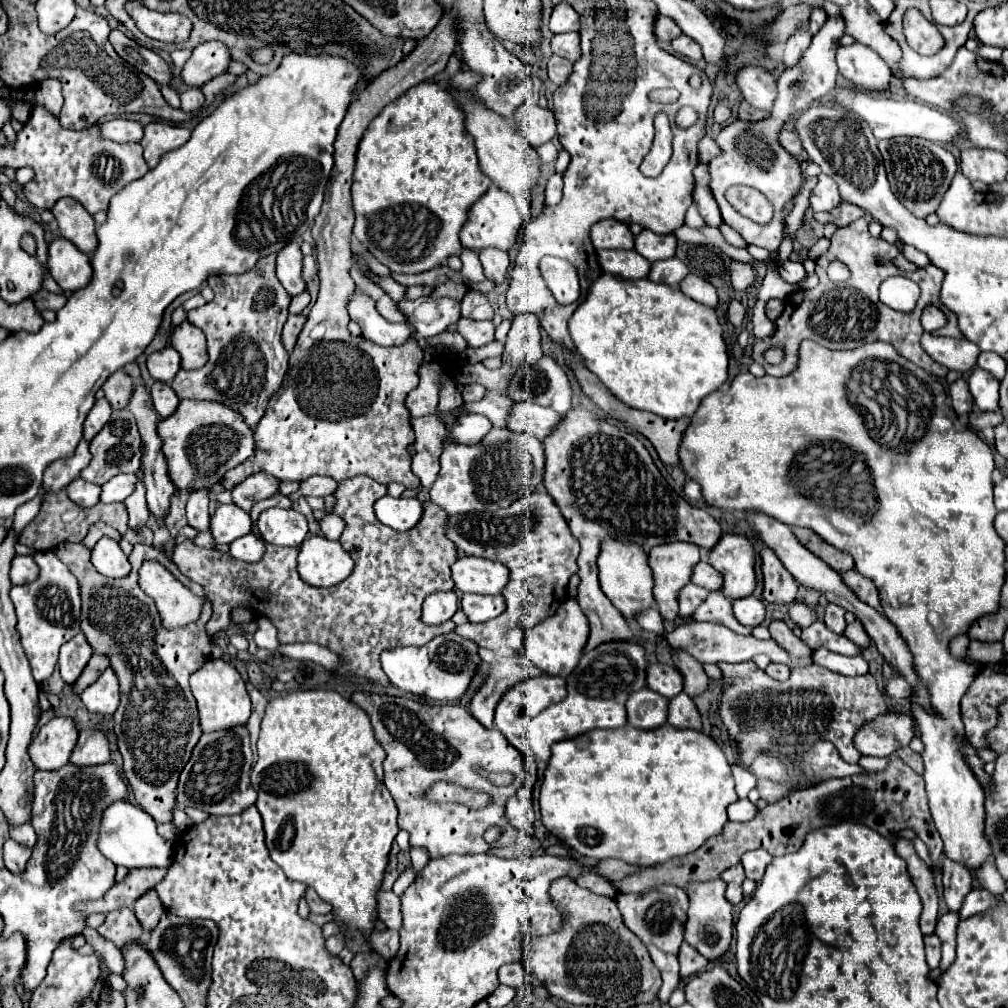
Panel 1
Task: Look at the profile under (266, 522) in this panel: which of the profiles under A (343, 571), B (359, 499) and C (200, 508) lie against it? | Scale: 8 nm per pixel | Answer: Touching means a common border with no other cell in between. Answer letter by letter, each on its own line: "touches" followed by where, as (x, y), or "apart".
A: touches (303, 540)
B: touches (280, 545)
C: apart

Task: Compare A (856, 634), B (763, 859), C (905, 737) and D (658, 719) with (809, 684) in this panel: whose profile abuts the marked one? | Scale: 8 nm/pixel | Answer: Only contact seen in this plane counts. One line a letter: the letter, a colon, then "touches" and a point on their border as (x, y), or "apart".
A: apart
B: apart
C: touches (857, 731)
D: apart

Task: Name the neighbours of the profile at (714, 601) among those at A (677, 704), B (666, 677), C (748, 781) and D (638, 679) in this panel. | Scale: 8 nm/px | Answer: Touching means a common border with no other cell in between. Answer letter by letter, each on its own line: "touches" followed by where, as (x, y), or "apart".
A: apart
B: apart
C: apart
D: apart

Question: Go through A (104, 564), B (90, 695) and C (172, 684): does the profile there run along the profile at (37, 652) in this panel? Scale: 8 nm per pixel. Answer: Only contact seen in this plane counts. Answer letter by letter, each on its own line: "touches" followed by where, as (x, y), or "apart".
A: apart
B: apart
C: touches (77, 582)

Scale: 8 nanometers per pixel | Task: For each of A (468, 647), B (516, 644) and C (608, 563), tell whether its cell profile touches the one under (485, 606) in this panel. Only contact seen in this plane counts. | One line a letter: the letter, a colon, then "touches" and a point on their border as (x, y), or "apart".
A: apart
B: apart
C: apart

